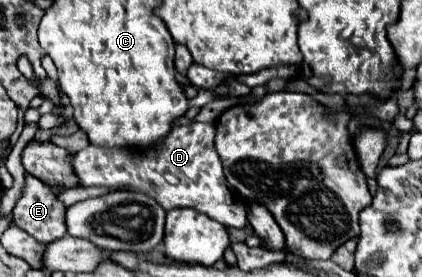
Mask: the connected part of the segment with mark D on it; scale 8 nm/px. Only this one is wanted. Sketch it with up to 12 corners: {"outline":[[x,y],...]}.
{"outline":[[211,123],[149,151],[79,151],[83,187],[129,187],[245,229]]}

